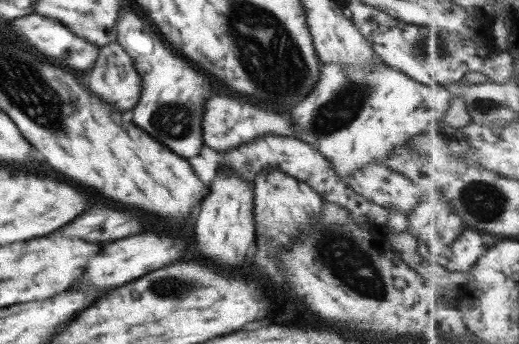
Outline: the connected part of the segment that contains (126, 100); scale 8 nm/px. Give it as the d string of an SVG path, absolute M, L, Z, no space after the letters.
M116 41L99 46L97 58L90 71L86 71L82 75L82 81L84 81L84 86L90 93L120 112L132 109L140 95L141 85L138 72L133 67L131 57Z

